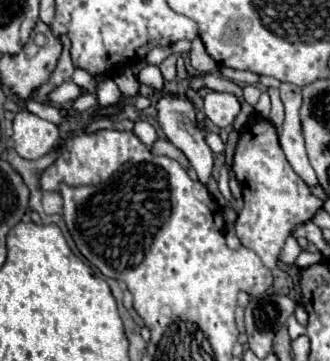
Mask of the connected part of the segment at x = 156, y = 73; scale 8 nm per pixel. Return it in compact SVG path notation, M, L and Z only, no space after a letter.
M154 65L142 67L140 73L138 73L138 81L144 83L144 85L150 85L150 87L154 87L154 89L162 89L162 87L164 87L162 73L160 73L160 69L154 67Z

